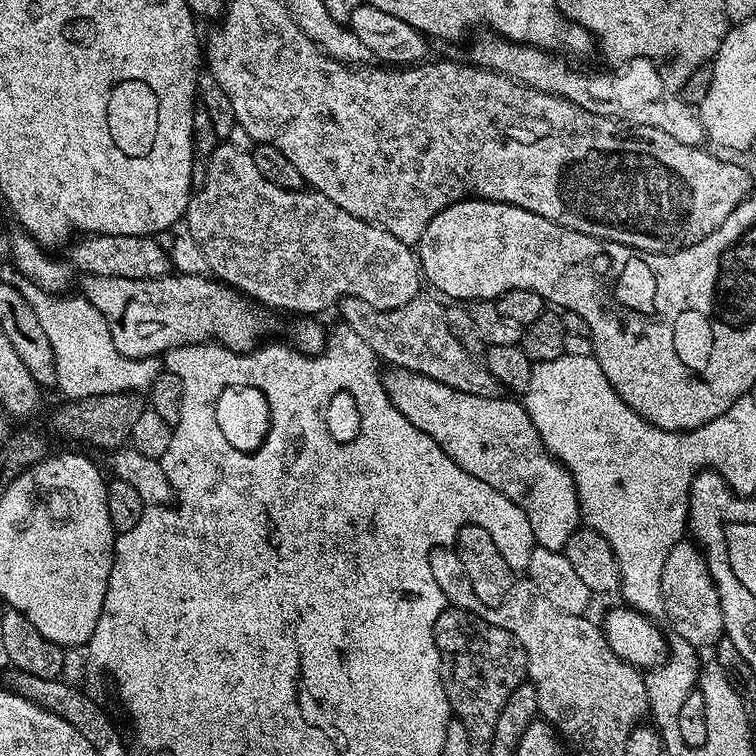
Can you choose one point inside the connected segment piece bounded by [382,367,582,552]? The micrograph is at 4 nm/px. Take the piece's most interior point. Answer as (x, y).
(494, 439)

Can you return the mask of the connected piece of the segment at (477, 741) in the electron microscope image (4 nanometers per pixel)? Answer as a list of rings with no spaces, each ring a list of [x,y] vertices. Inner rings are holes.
[[[449,606],[434,622],[436,648],[440,651],[440,671],[448,695],[449,709],[466,726],[473,749],[487,749],[498,723],[498,716],[510,694],[525,683],[528,654],[506,630],[485,620],[479,611]]]

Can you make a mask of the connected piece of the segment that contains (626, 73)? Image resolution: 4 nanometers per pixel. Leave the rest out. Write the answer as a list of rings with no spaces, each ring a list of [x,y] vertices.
[[[476,34],[472,38],[467,59],[477,68],[497,72],[534,90],[561,96],[590,114],[598,114],[624,126],[662,130],[662,134],[670,134],[670,138],[678,138],[678,142],[693,148],[700,148],[705,143],[699,111],[664,85],[664,76],[656,69],[657,61],[649,60],[647,56],[633,55],[627,62],[613,67],[616,68],[613,72],[583,72],[572,65],[575,63],[559,55],[544,52],[529,44],[516,44],[504,36]]]

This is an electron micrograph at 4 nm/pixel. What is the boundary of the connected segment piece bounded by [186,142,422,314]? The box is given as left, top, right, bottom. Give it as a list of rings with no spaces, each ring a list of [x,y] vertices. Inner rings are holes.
[[[227,142],[217,143],[214,154],[208,163],[206,182],[199,185],[198,191],[188,201],[186,219],[188,232],[194,234],[194,242],[198,242],[200,255],[208,263],[211,275],[270,310],[282,308],[286,312],[320,314],[316,312],[326,311],[331,304],[333,307],[344,296],[362,298],[362,302],[370,302],[370,306],[375,308],[397,308],[398,306],[406,306],[406,302],[410,302],[422,292],[422,288],[420,288],[420,284],[422,285],[420,257],[409,245],[398,242],[398,238],[394,238],[394,234],[390,234],[362,218],[354,218],[354,214],[346,214],[346,210],[342,210],[342,206],[334,206],[334,202],[330,202],[330,198],[326,198],[326,194],[315,190],[283,188],[282,186],[274,186],[274,182],[266,182],[266,178],[262,178],[262,174],[258,174],[258,166],[254,166],[252,153],[238,150],[233,144]]]

